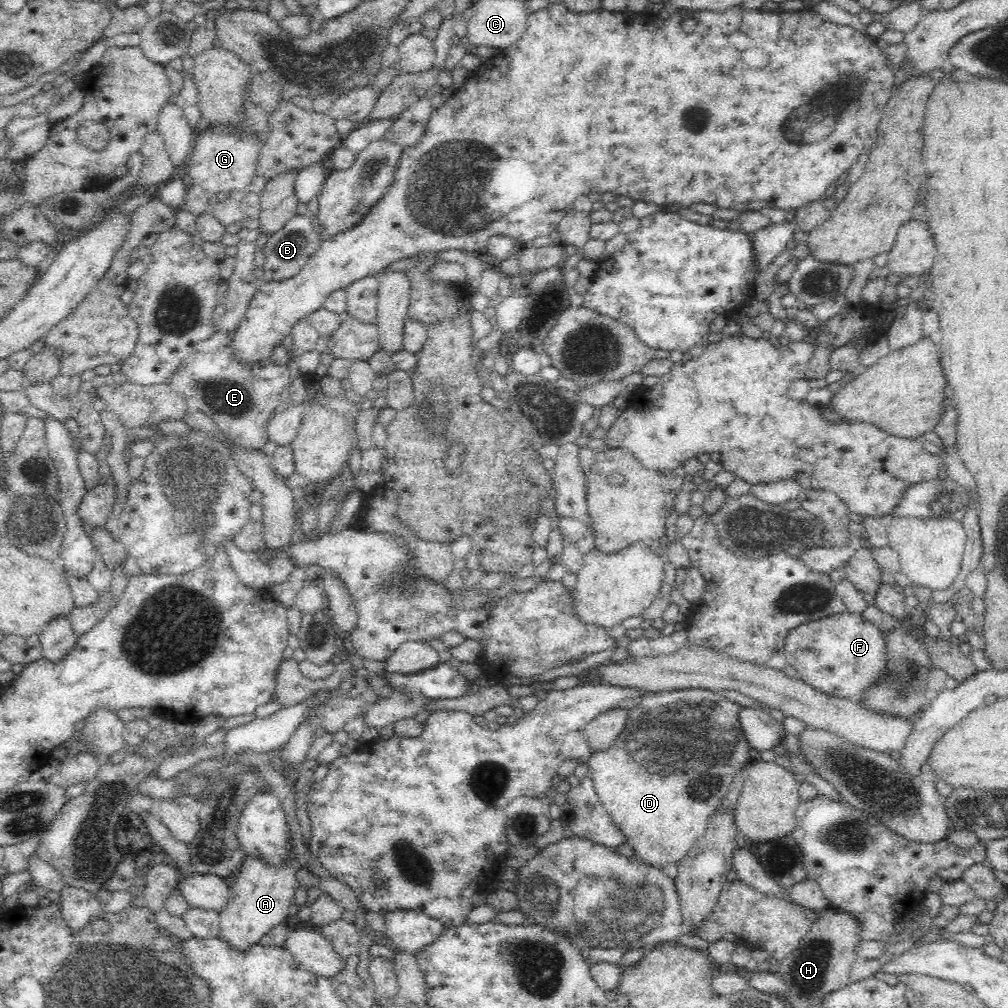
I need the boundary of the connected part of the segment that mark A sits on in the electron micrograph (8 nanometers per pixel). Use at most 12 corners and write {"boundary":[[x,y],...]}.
{"boundary":[[246,855],[219,913],[244,952],[288,922],[301,868]]}

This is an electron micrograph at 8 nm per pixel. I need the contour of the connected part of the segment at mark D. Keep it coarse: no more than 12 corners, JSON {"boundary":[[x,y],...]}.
{"boundary":[[722,691],[648,694],[586,762],[636,859],[677,865],[755,756]]}

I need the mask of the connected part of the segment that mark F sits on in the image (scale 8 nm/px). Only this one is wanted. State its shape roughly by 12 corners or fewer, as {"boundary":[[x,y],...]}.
{"boundary":[[846,610],[789,630],[797,678],[860,700],[885,633]]}

